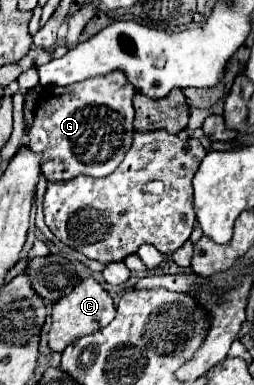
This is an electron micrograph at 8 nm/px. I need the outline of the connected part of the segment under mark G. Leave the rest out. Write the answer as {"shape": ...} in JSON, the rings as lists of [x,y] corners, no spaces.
{"shape":[[[122,72],[96,76],[68,88],[52,86],[42,90],[34,124],[28,130],[28,146],[42,154],[40,168],[48,182],[68,182],[80,174],[108,176],[124,160],[134,136],[134,98],[136,90]]]}

